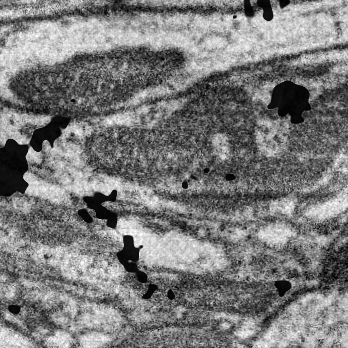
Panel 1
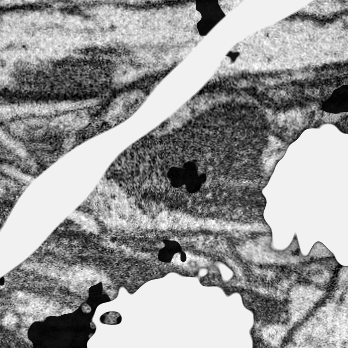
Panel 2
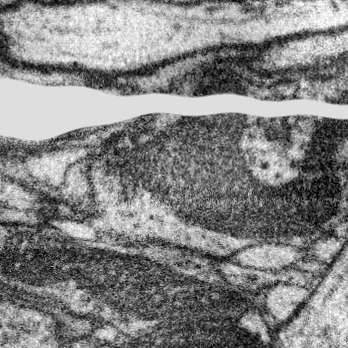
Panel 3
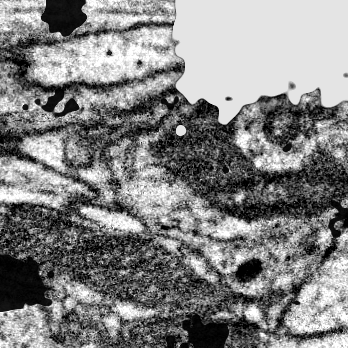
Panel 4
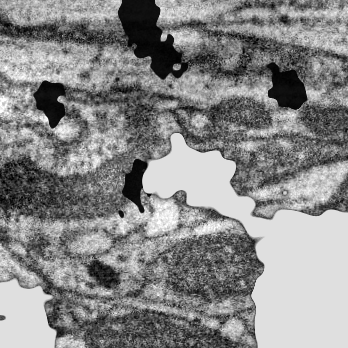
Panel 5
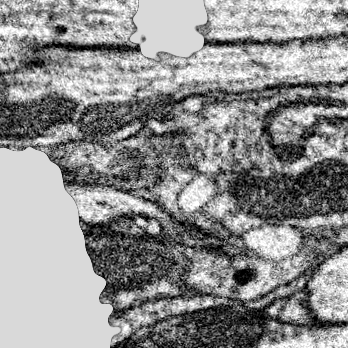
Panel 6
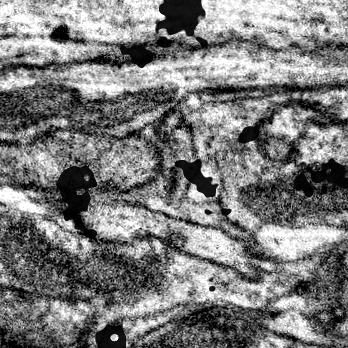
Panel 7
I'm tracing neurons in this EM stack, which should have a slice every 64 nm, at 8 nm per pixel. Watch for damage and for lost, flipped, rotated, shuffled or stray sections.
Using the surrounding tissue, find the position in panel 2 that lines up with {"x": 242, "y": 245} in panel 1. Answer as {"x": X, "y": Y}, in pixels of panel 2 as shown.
{"x": 252, "y": 254}

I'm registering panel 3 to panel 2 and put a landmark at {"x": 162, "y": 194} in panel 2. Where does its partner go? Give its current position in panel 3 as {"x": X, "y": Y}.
{"x": 151, "y": 191}

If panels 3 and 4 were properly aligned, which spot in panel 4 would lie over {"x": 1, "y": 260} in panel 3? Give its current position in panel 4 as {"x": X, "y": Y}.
{"x": 2, "y": 240}

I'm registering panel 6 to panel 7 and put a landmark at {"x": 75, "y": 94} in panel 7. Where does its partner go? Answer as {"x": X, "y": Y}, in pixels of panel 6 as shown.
{"x": 82, "y": 101}

